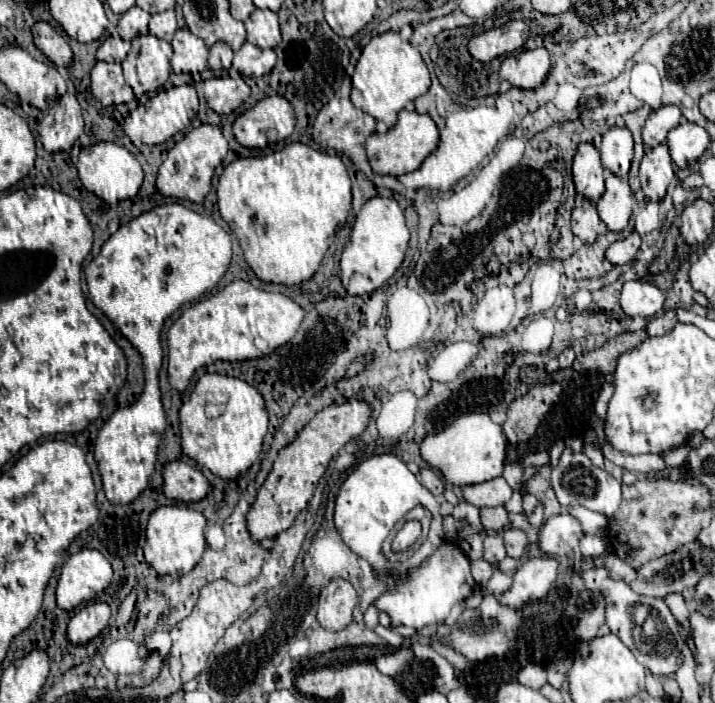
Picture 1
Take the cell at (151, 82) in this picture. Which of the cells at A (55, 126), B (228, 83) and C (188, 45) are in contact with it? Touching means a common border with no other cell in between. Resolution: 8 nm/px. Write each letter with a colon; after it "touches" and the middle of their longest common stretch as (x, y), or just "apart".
A: apart
B: apart
C: touches (171, 57)

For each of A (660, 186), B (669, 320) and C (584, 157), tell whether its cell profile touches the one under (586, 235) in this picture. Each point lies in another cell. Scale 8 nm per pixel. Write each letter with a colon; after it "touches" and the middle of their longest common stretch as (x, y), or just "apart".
A: apart
B: apart
C: touches (585, 197)

